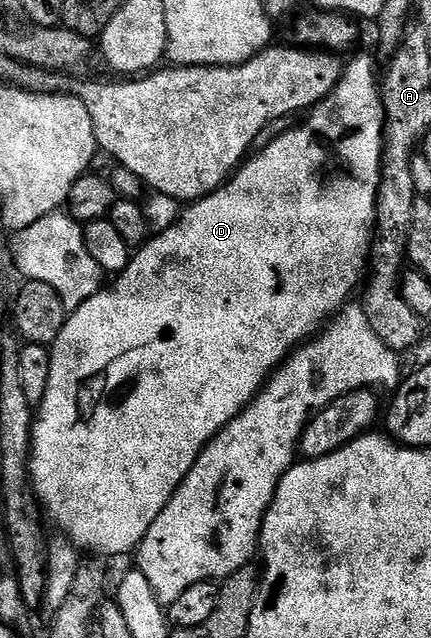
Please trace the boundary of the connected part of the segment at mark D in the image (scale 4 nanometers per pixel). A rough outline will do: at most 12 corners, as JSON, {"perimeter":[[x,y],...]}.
{"perimeter":[[358,54],[50,345],[34,493],[137,551],[351,301]]}

